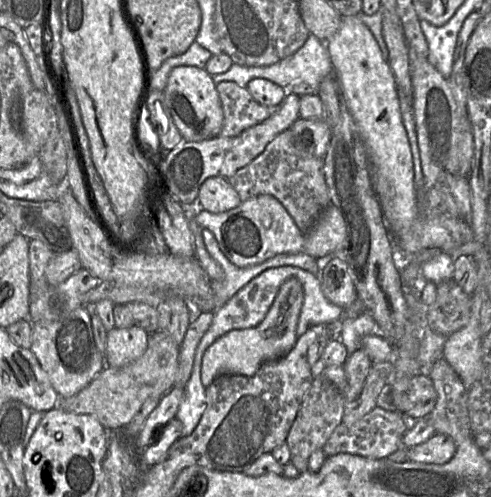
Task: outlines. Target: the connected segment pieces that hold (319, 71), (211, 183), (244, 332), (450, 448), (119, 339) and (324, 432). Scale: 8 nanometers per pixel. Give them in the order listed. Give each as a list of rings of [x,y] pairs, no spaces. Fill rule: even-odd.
[[[310,34],[305,44],[299,50],[276,64],[260,67],[232,64],[228,71],[213,75],[212,78],[216,85],[222,81],[233,81],[243,88],[247,87],[252,79],[263,78],[278,84],[286,90],[289,90],[294,84],[305,82],[314,89],[315,93],[317,93],[321,81],[328,76],[332,76],[333,73],[334,67],[326,43]]]
[[[214,176],[207,178],[201,185],[197,203],[201,209],[211,213],[222,213],[241,204],[238,193],[226,178]]]
[[[296,278],[286,280],[281,285],[265,319],[258,326],[231,330],[207,348],[201,364],[203,386],[207,388],[218,376],[223,374],[240,374],[252,377],[263,363],[286,355],[298,339],[296,329],[303,301],[304,291],[301,282]]]
[[[435,433],[426,442],[416,445],[407,452],[407,460],[428,464],[444,464],[456,453],[454,440],[446,435]]]
[[[133,325],[108,332],[105,363],[109,367],[122,367],[139,359],[146,351],[150,334]]]
[[[322,374],[313,379],[312,386],[306,393],[298,410],[296,419],[288,433],[286,443],[290,450],[290,463],[300,473],[308,471],[310,455],[318,449],[322,449],[327,440],[342,422],[345,399],[343,393]]]

